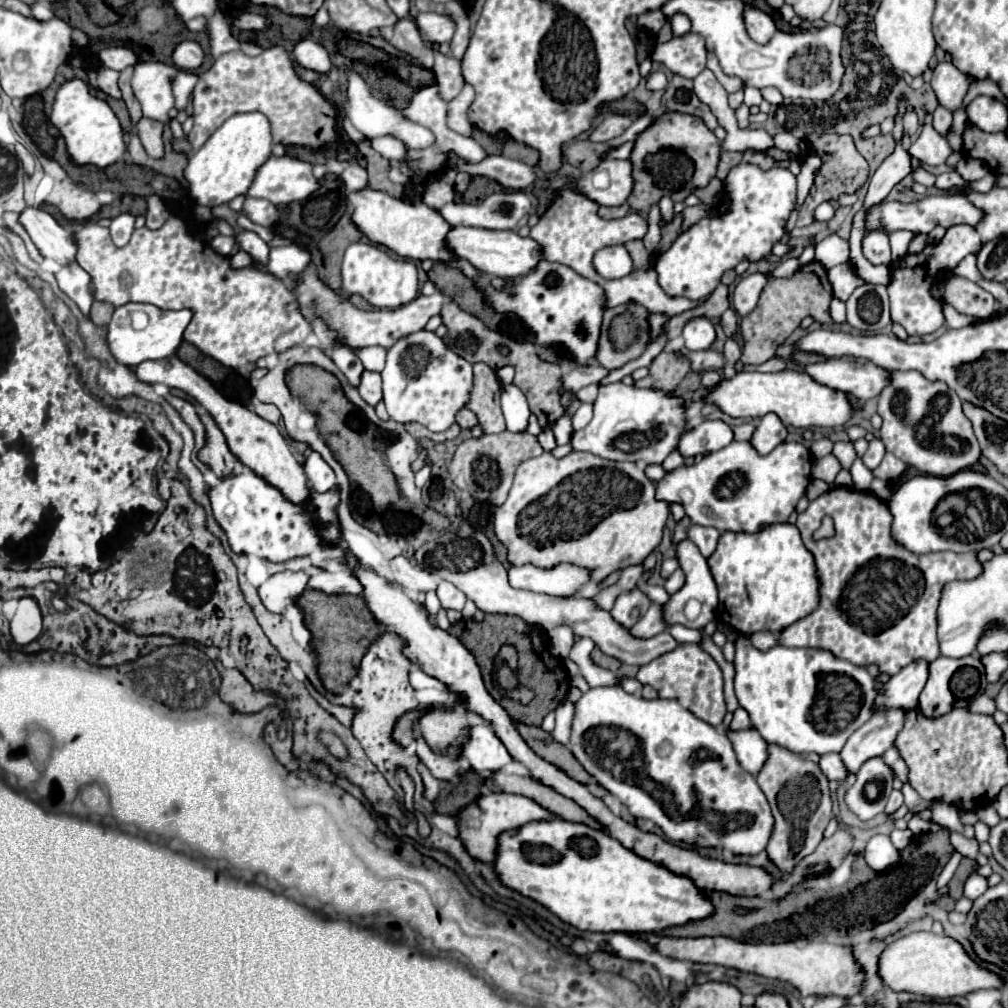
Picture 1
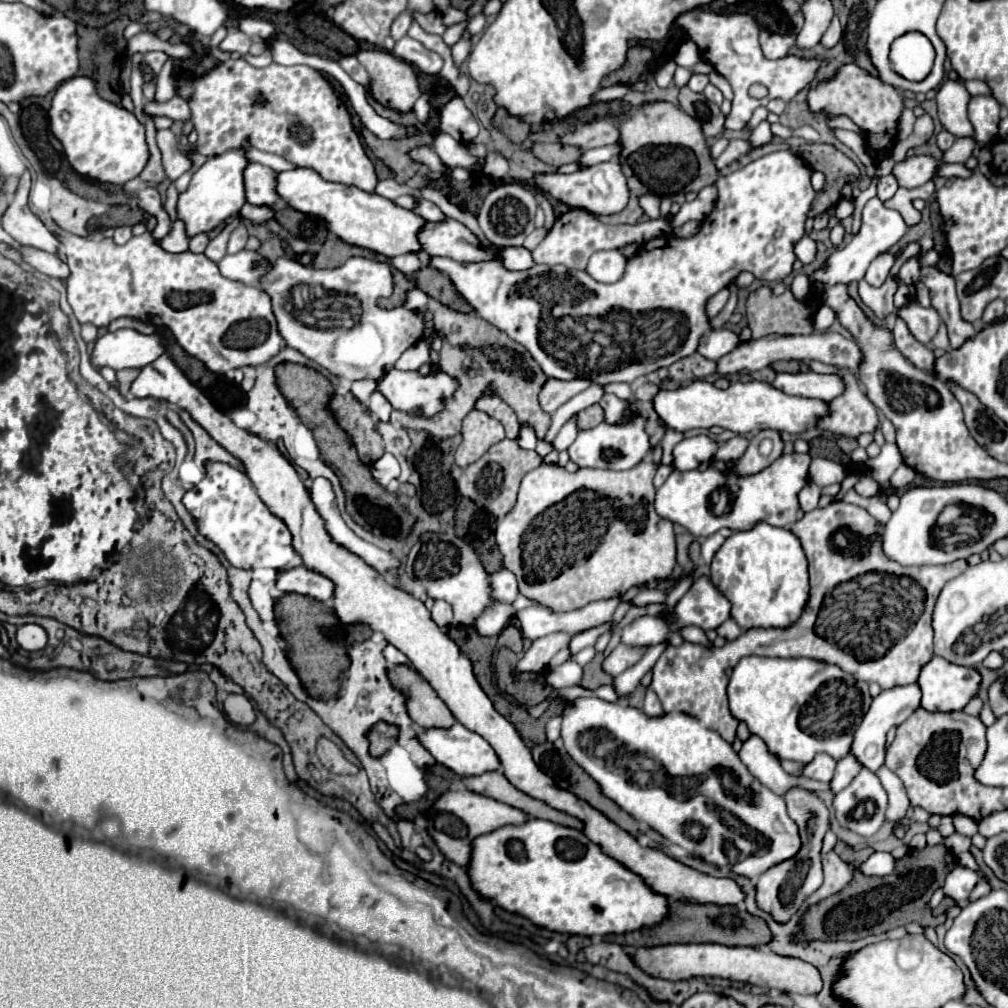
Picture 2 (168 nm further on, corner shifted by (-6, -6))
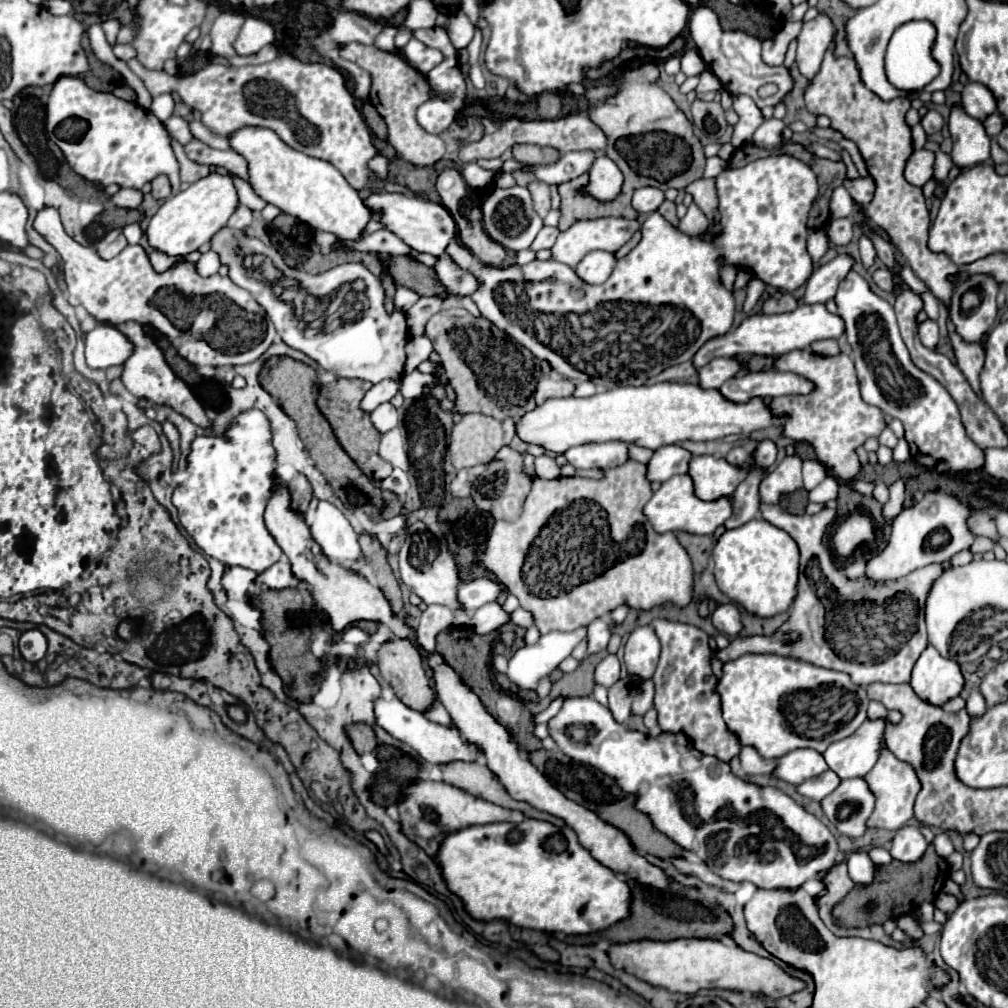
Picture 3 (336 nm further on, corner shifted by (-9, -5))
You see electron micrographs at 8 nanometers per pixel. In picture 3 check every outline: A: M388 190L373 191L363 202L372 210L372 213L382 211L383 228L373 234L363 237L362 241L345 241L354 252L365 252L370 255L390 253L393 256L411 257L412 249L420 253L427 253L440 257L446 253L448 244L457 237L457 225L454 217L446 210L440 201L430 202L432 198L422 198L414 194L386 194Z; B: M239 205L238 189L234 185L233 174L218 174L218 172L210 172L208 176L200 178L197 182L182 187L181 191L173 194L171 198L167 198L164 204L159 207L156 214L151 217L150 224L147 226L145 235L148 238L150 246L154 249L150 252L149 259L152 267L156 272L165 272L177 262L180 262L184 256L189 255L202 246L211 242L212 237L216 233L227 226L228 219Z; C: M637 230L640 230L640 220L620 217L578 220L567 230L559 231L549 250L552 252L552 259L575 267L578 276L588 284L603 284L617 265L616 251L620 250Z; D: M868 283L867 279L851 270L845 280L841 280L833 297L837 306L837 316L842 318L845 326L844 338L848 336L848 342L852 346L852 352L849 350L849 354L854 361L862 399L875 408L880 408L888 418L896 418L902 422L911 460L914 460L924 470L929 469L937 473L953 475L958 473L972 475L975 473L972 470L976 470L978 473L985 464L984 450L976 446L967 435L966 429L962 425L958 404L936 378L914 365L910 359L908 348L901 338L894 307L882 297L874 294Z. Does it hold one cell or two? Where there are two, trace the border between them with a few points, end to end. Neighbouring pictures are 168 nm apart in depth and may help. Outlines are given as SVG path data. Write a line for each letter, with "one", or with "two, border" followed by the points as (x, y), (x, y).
A: two, border (383, 227), (385, 226), (403, 239), (412, 248)
B: two, border (154, 249), (157, 248), (170, 255), (180, 254), (183, 256)
C: two, border (614, 253), (602, 249), (592, 250), (574, 266)
D: one

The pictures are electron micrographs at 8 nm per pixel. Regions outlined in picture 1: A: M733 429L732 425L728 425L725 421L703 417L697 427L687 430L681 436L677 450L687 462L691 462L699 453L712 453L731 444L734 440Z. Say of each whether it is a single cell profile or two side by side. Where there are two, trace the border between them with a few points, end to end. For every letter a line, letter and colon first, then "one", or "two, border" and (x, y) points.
A: one

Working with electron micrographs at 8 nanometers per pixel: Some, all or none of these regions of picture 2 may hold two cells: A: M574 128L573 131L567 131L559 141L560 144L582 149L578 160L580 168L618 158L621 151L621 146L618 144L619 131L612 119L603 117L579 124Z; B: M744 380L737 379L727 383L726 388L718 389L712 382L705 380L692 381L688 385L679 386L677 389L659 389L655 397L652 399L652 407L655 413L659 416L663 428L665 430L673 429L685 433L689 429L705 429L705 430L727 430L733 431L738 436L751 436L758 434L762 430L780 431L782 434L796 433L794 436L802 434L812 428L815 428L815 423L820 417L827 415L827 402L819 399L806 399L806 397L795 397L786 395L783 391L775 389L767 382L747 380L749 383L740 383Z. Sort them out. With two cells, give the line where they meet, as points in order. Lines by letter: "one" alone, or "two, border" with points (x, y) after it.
A: two, border (617, 143), (605, 144), (582, 151)
B: one

